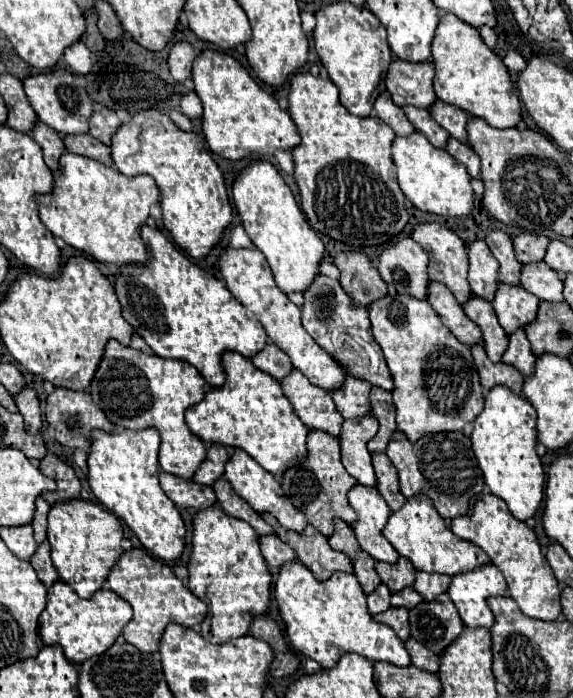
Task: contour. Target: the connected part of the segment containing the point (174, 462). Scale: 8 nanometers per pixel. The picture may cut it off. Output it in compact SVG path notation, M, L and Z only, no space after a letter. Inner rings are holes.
M115 340L107 342L103 362L99 364L99 370L95 372L95 378L91 382L93 402L107 414L107 418L115 426L125 430L159 430L161 470L185 480L193 478L199 464L207 456L205 442L199 440L185 424L185 410L199 404L205 398L205 392L205 380L191 364L147 356Z

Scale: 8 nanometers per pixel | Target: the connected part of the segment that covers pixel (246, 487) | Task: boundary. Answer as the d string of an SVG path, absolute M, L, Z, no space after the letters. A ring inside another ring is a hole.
M235 450L233 456L229 458L227 466L225 466L225 478L231 482L233 490L249 504L255 508L255 512L269 512L273 514L281 526L285 526L287 530L293 532L303 532L307 526L307 518L301 510L297 510L291 500L283 494L279 480L273 474L267 474L267 470L263 470L249 454L243 454L243 450Z

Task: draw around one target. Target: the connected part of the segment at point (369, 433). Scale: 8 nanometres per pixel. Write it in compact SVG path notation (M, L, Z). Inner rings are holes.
M353 418L343 422L341 434L341 458L345 470L361 484L361 486L377 486L375 470L371 466L371 454L367 450L367 442L377 434L377 418Z

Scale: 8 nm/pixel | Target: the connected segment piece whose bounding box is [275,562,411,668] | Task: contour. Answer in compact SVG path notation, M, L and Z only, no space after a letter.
M301 562L285 564L275 582L275 600L287 626L291 646L303 656L333 668L347 652L361 654L371 662L389 662L409 666L411 658L399 636L385 624L373 620L367 612L367 596L353 574L333 574L331 580L319 582Z

